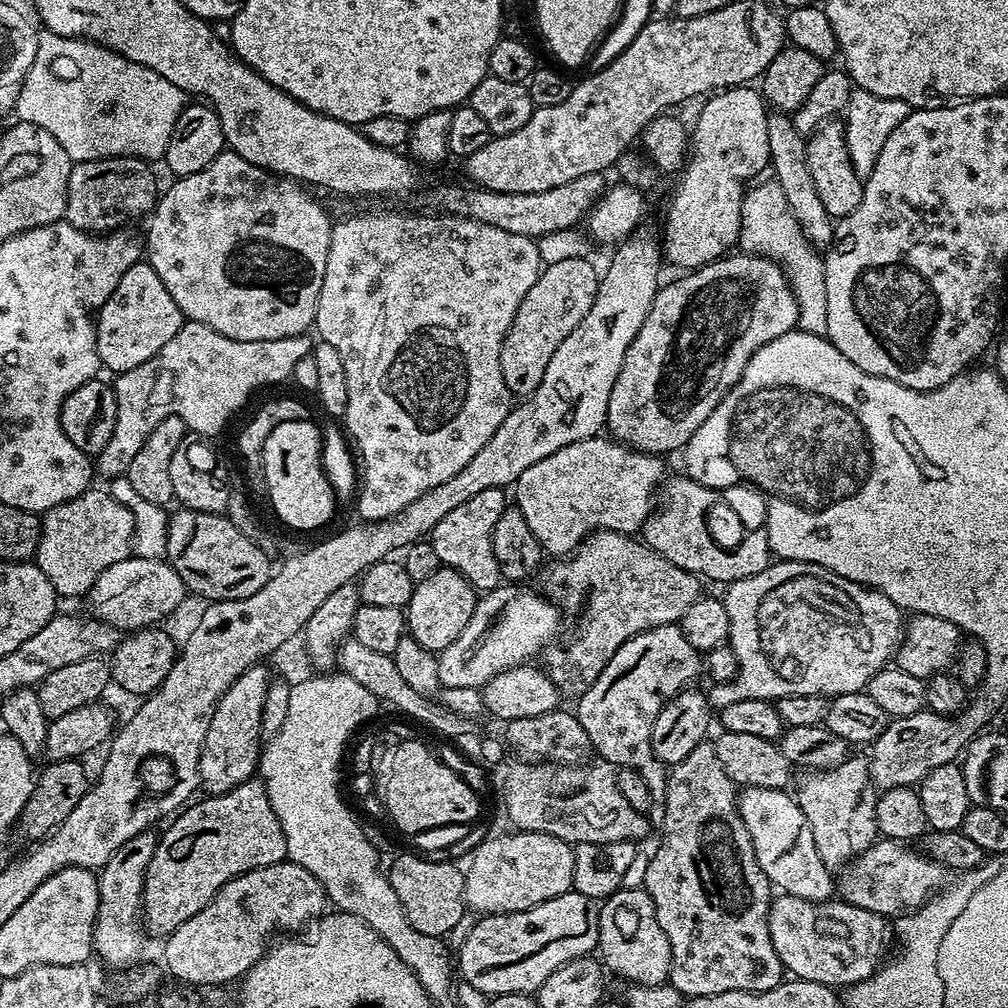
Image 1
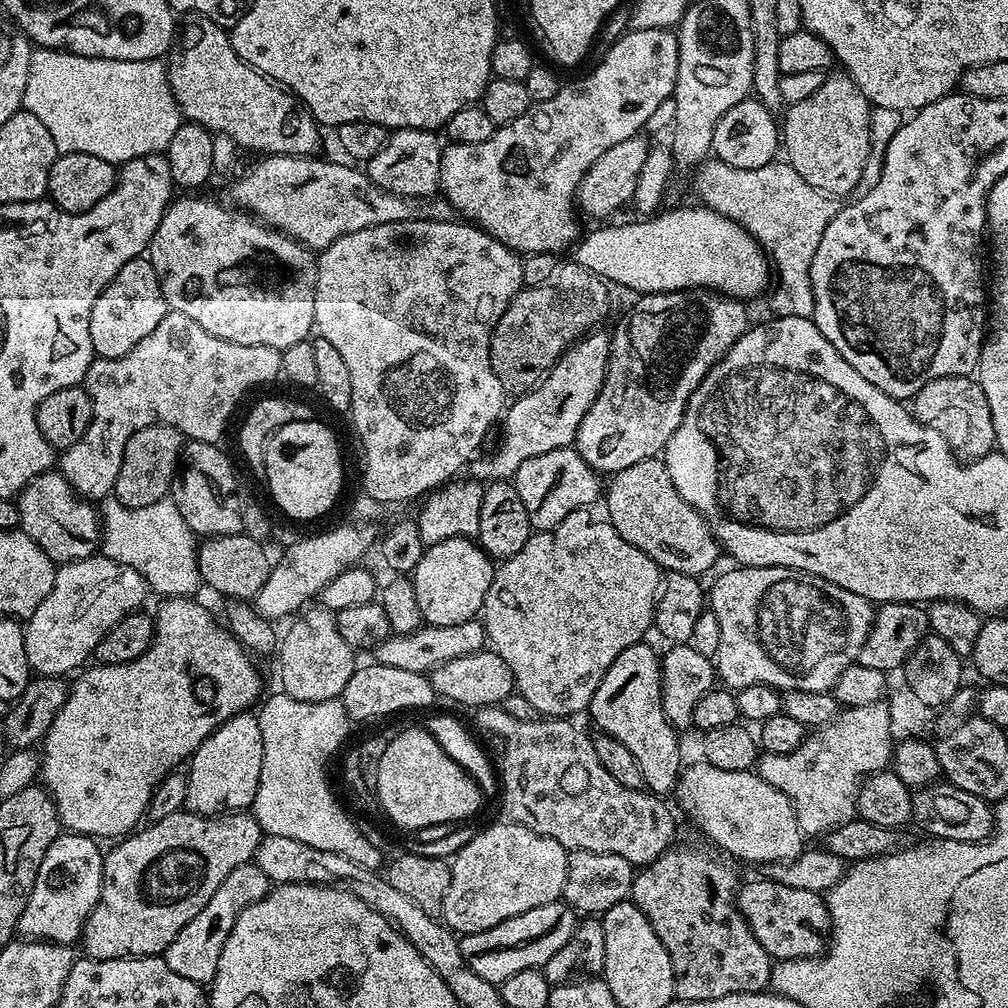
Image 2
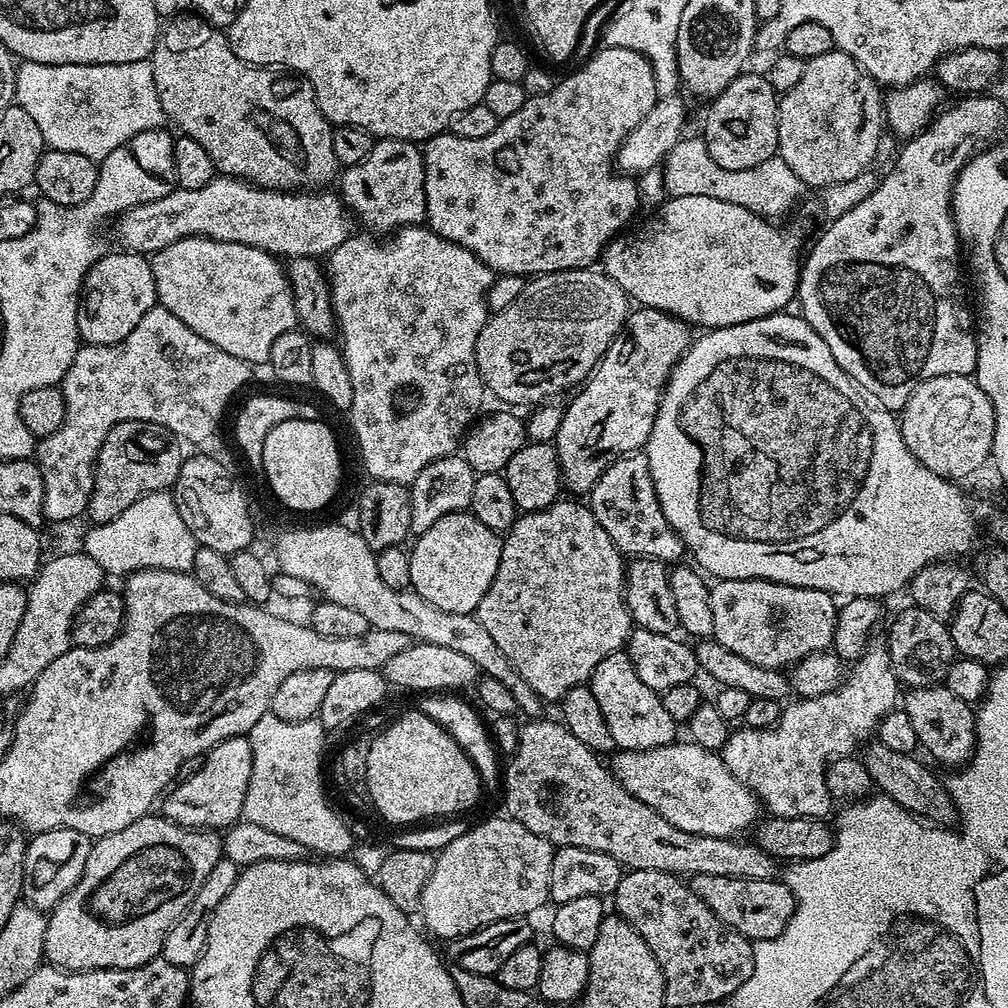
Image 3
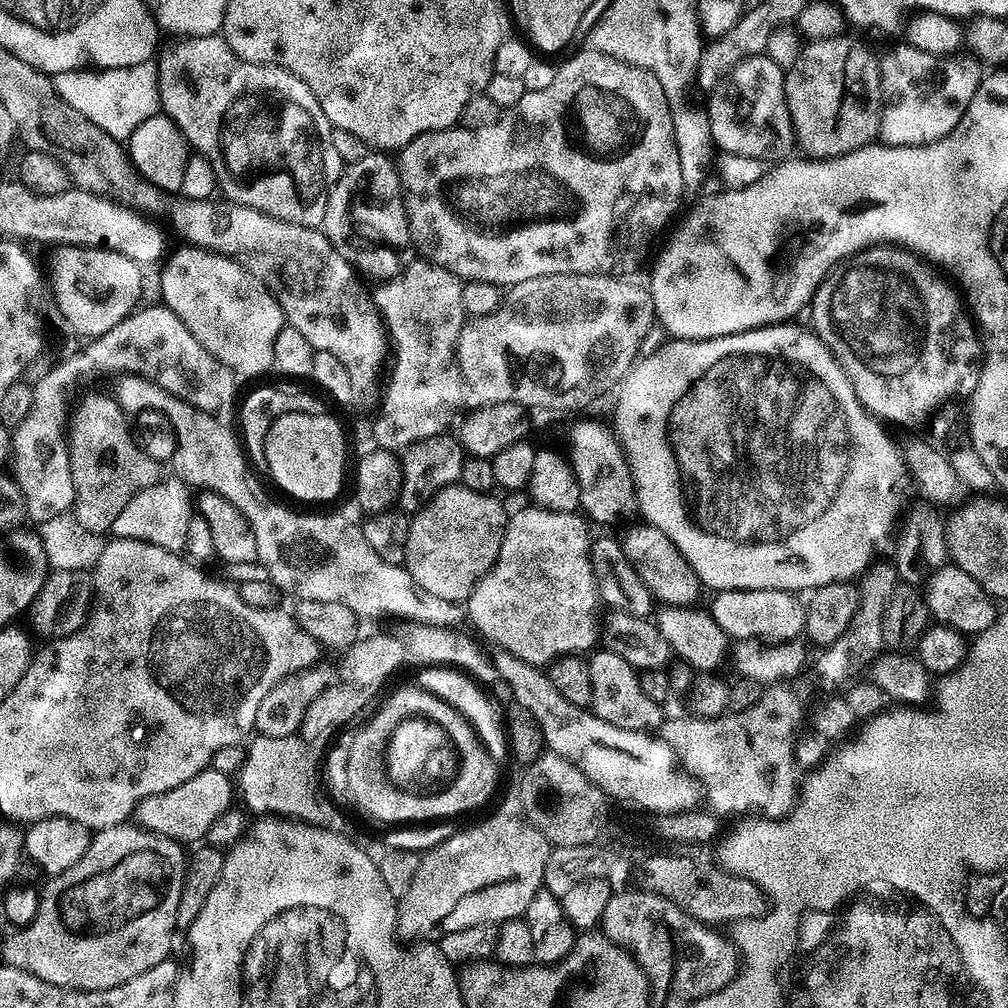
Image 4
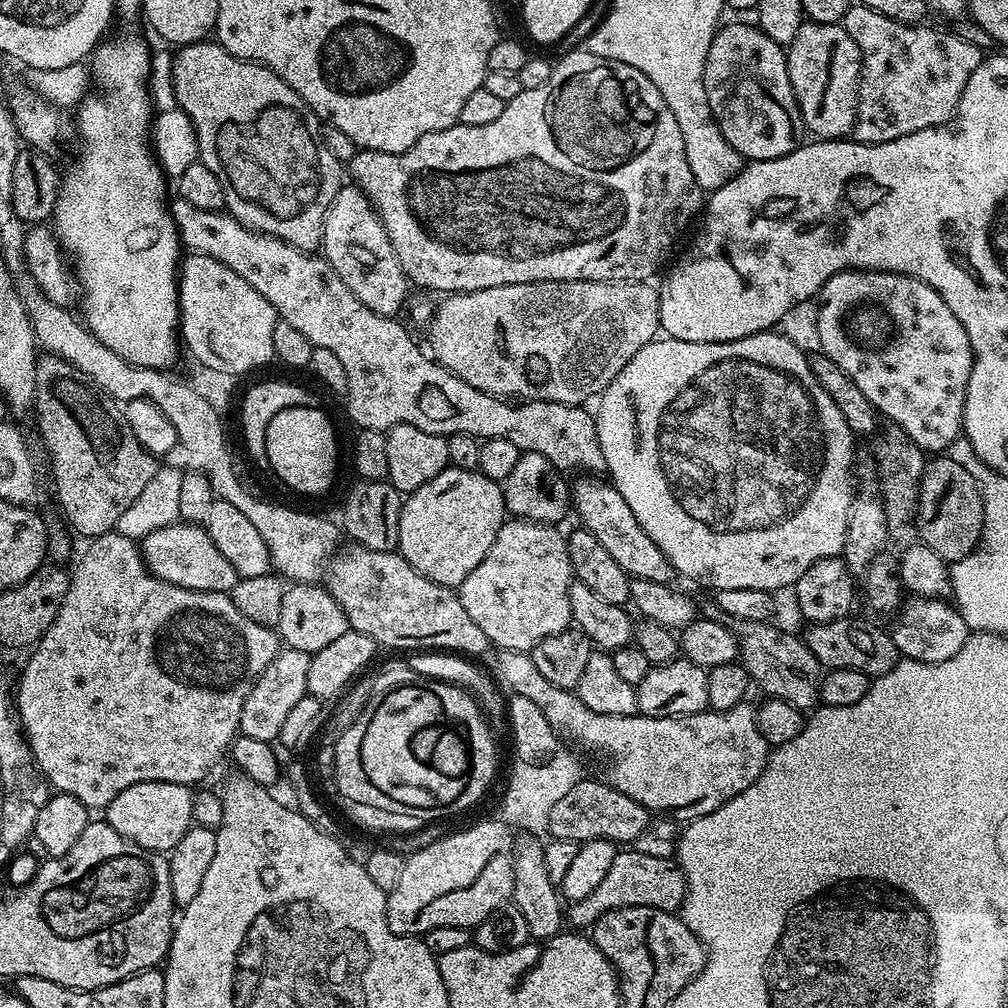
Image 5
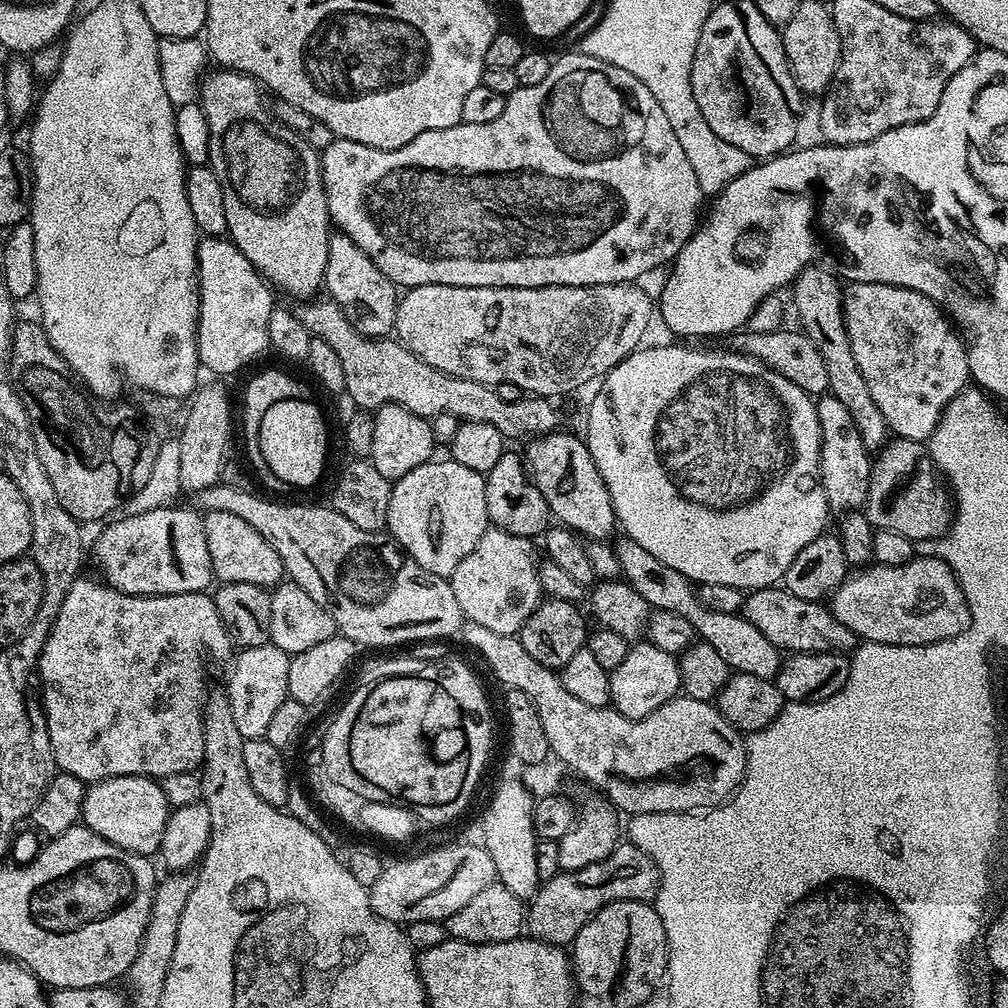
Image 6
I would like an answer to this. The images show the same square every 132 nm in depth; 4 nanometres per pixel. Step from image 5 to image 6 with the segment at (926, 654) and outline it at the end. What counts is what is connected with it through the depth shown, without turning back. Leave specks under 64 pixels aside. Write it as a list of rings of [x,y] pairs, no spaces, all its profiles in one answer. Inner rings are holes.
[[[935,554],[919,556],[902,566],[873,563],[853,571],[830,597],[834,618],[838,618],[838,622],[842,622],[844,626],[850,626],[850,630],[861,641],[873,644],[922,646],[958,635],[971,621],[971,607],[964,597],[959,580],[956,579],[956,573],[946,561]]]

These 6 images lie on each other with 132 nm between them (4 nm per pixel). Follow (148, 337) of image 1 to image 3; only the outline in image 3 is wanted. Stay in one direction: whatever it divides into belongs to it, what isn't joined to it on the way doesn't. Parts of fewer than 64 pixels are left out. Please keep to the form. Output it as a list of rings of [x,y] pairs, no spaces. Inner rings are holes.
[[[131,250],[109,251],[84,277],[78,330],[84,344],[117,344],[142,322],[146,310],[157,307],[156,283],[147,255]]]

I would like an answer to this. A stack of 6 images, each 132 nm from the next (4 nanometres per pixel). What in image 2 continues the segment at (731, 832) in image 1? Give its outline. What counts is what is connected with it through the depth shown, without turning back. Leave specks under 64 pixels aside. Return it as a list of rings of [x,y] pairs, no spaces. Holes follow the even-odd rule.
[[[673,846],[661,854],[653,864],[641,867],[632,878],[633,904],[637,904],[650,918],[654,934],[662,938],[662,946],[670,954],[674,966],[675,999],[709,1000],[722,998],[726,994],[743,992],[763,992],[769,987],[774,963],[767,950],[750,930],[744,916],[736,909],[733,897],[728,896],[728,888],[720,881],[720,872],[700,852],[692,848]]]

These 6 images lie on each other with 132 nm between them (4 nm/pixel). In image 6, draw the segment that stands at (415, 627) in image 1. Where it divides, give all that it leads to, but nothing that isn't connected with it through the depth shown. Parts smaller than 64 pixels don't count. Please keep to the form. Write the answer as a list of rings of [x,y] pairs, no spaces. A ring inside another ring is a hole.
[[[433,458],[393,483],[387,531],[408,556],[422,566],[422,570],[430,570],[430,574],[445,578],[451,577],[458,562],[462,562],[462,558],[466,558],[466,554],[478,546],[478,538],[482,538],[482,534],[490,527],[484,477],[485,473],[470,470],[470,466],[462,466],[451,458]]]

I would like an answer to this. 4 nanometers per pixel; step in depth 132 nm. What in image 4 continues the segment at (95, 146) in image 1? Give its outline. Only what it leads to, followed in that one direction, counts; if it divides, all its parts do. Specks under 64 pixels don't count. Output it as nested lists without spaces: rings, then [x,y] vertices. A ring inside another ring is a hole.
[[[155,63],[106,68],[103,70],[77,70],[55,73],[56,92],[82,116],[98,126],[110,138],[127,141],[134,129],[142,126],[146,118],[161,111],[158,90],[158,70]]]

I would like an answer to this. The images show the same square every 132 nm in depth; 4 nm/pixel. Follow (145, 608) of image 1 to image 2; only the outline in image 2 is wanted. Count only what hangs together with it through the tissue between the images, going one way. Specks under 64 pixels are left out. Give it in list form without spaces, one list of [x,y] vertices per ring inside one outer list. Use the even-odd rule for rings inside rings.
[[[101,554],[59,565],[50,594],[24,624],[26,658],[33,673],[64,678],[67,672],[83,669],[109,629],[137,611],[147,596],[149,584],[142,574]]]

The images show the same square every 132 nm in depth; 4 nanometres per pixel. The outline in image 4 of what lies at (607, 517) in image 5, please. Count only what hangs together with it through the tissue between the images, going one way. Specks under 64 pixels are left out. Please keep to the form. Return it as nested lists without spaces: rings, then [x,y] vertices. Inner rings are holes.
[[[643,523],[642,528],[629,527],[628,534],[622,538],[624,553],[630,558],[632,565],[646,582],[646,590],[650,590],[653,601],[665,608],[691,608],[702,593],[702,585],[698,574],[694,574],[694,566],[682,558],[682,550],[650,523]]]

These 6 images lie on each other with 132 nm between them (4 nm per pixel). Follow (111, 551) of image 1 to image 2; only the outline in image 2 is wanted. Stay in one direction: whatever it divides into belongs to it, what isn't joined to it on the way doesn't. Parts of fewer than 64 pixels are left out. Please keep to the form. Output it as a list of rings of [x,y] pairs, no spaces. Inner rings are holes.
[[[59,470],[43,472],[31,480],[14,503],[20,515],[20,531],[30,534],[56,565],[97,555],[101,547],[101,515],[89,501],[73,493]]]

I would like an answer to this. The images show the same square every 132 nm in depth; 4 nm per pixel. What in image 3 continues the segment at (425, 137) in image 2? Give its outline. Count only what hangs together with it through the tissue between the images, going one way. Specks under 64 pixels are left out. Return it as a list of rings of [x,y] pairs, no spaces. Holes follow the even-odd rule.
[[[377,139],[374,150],[370,150],[370,155],[362,158],[358,166],[343,169],[339,184],[339,191],[351,215],[360,216],[361,222],[369,228],[365,228],[369,233],[392,234],[401,228],[425,223],[424,154],[419,143],[411,140]]]

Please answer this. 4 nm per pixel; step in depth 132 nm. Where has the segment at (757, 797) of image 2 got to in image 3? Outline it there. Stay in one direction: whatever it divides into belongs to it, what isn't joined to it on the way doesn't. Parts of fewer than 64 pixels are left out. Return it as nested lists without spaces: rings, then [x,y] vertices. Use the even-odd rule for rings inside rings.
[[[673,742],[650,750],[613,751],[610,756],[612,759],[612,764],[610,760],[610,771],[625,791],[634,798],[646,802],[655,812],[662,814],[666,822],[678,826],[678,830],[686,830],[690,834],[702,834],[703,836],[736,838],[741,835],[739,832],[746,831],[748,827],[751,829],[757,823],[756,815],[762,812],[761,805],[752,791],[742,782],[738,782],[734,774],[730,774],[730,770],[724,765],[723,755],[691,742],[680,743]]]

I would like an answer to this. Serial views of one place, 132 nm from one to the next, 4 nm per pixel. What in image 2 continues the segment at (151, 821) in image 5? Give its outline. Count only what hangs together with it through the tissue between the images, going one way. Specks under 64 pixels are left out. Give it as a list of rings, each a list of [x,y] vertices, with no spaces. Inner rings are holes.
[[[248,710],[231,716],[226,723],[219,724],[198,745],[190,757],[191,764],[192,769],[187,770],[184,785],[186,792],[184,808],[187,811],[193,812],[196,816],[218,816],[251,809],[254,798],[258,794],[258,782],[262,774],[262,730],[259,719]]]

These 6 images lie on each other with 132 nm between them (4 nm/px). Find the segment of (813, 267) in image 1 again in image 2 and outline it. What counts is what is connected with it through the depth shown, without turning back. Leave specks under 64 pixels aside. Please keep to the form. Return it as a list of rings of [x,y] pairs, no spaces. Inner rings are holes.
[[[709,158],[695,169],[696,192],[700,195],[701,205],[714,209],[718,214],[738,222],[760,243],[764,249],[774,276],[780,279],[780,285],[772,296],[773,313],[776,316],[790,318],[809,318],[814,310],[814,290],[810,282],[810,266],[814,262],[814,253],[818,251],[818,242],[826,234],[826,226],[836,217],[838,204],[831,196],[816,192],[806,178],[798,174],[787,162],[773,162],[761,168],[735,168],[725,160]]]

